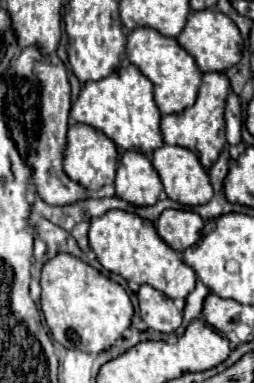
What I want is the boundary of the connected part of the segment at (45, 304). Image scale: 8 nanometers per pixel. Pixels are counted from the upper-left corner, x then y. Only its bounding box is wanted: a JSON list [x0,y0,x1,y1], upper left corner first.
[40,254,134,356]

